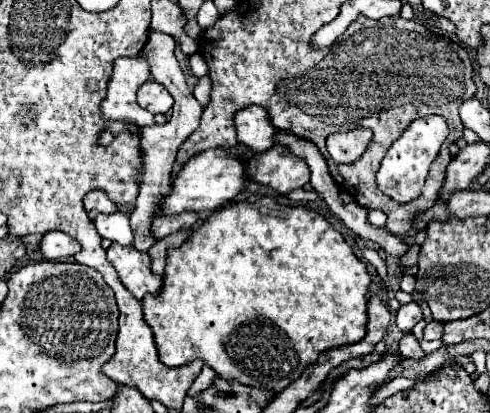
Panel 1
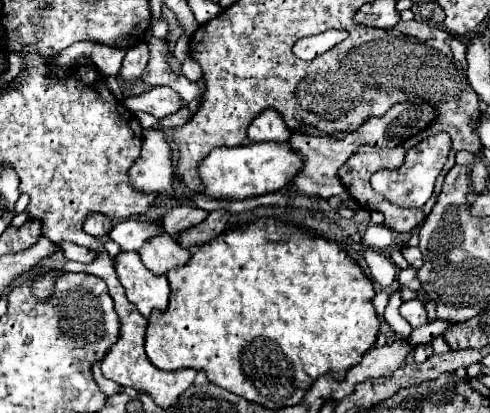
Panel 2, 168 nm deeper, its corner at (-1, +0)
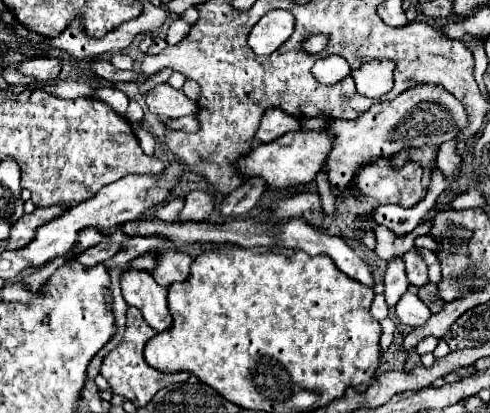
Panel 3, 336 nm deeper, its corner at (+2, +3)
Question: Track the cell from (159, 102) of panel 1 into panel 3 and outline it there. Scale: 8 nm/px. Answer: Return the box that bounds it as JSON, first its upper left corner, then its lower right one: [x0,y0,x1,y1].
[145,82,197,118]

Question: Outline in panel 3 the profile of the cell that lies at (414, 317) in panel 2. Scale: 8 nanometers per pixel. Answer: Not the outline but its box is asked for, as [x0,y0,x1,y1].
[395,292,431,328]

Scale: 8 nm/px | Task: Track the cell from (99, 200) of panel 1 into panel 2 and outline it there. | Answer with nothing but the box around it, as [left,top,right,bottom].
[84,215,112,237]

